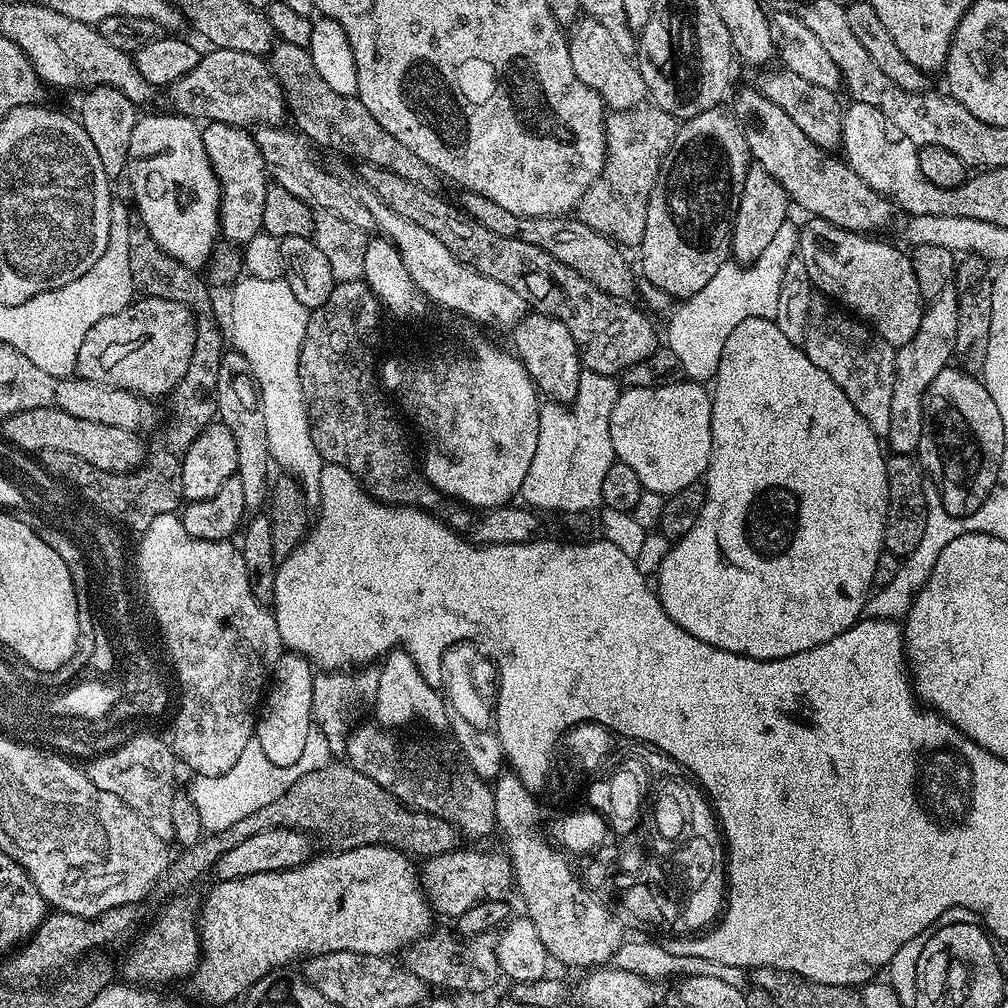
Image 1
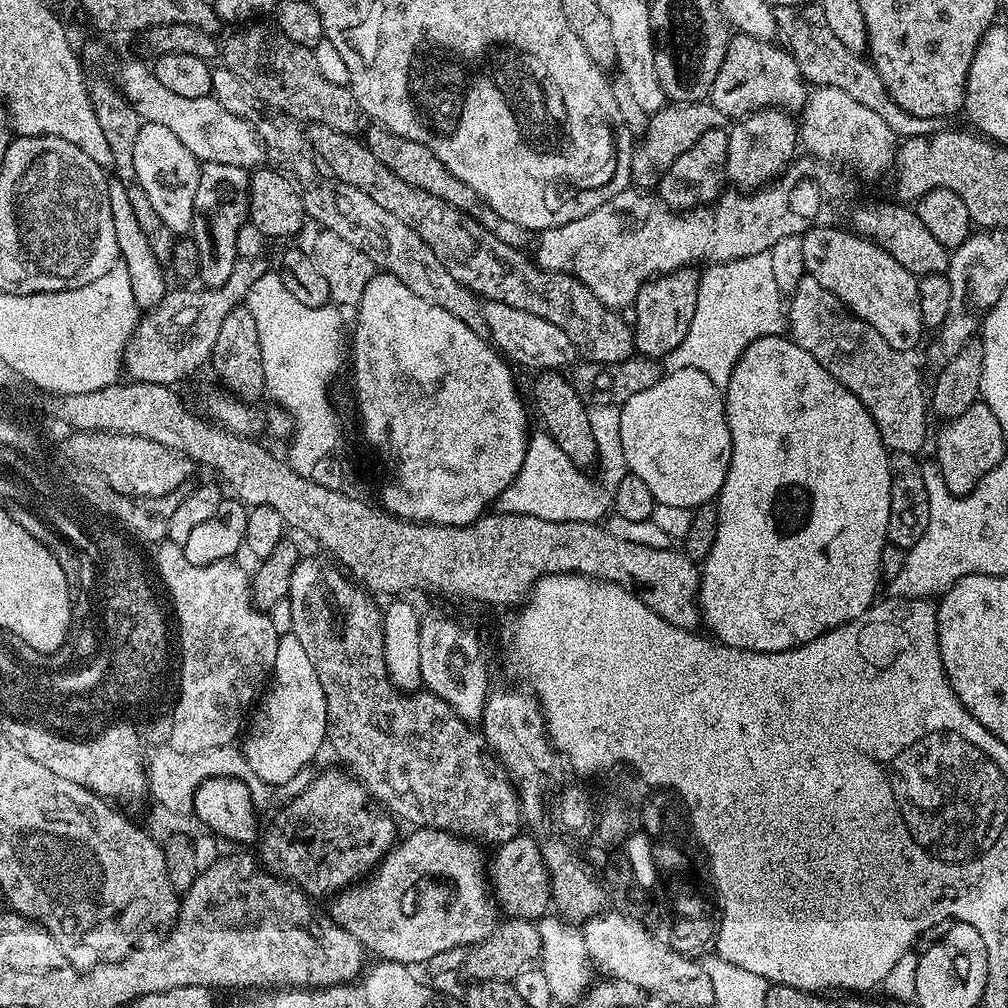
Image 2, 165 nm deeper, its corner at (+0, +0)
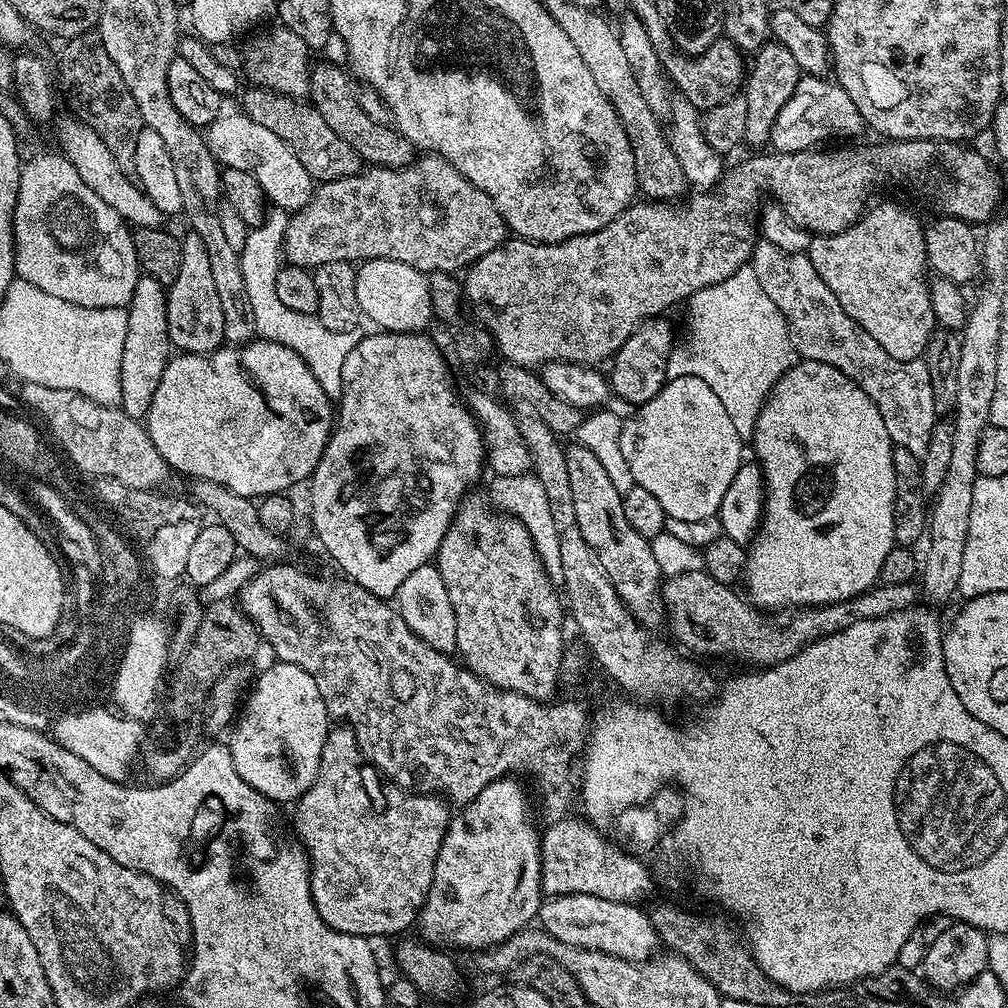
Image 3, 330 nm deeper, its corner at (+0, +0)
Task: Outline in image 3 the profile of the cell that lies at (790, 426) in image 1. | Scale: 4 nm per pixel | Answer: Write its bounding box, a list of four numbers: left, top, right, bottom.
[742,359,896,610]

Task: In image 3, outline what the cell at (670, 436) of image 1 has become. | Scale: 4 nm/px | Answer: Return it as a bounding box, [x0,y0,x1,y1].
[621,374,745,522]

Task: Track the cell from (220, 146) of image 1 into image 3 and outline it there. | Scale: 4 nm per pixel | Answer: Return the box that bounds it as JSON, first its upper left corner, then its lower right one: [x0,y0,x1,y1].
[167,231,225,356]

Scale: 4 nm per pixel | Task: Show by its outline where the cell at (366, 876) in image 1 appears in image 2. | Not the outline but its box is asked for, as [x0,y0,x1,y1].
[330,828,498,966]

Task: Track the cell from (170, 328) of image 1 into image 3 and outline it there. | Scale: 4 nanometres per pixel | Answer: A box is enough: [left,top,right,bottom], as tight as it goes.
[282,154,509,274]

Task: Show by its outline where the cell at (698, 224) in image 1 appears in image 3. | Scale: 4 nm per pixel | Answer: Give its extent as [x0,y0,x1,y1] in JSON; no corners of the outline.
[610,318,672,406]

